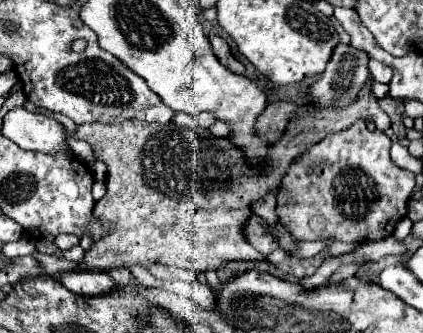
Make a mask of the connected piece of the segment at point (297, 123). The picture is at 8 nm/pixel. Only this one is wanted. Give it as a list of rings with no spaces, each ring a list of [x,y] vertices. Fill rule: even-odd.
[[[370,80],[348,108],[330,108],[324,112],[300,108],[296,118],[288,122],[282,138],[268,144],[266,166],[254,168],[254,174],[244,172],[244,150],[228,142],[228,138],[200,138],[190,128],[176,126],[174,122],[162,126],[158,122],[126,120],[120,124],[78,126],[74,136],[90,142],[98,160],[108,166],[108,192],[96,202],[94,216],[112,228],[92,242],[82,268],[102,272],[118,266],[162,262],[174,268],[206,272],[218,270],[230,260],[262,260],[264,256],[242,234],[242,226],[252,216],[250,202],[276,190],[296,156],[310,150],[324,136],[340,132],[360,118],[374,120],[378,130],[390,126],[388,114],[370,92]]]

